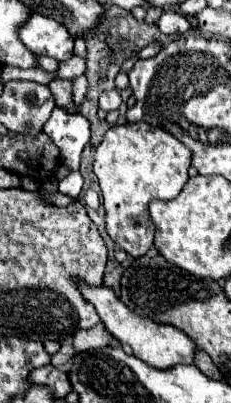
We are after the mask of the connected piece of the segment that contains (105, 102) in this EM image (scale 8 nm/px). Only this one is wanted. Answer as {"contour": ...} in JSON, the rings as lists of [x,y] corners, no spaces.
{"contour":[[[109,89],[109,91],[101,93],[99,107],[103,111],[115,111],[115,109],[119,109],[119,105],[121,105],[121,95],[119,95],[117,89]]]}

